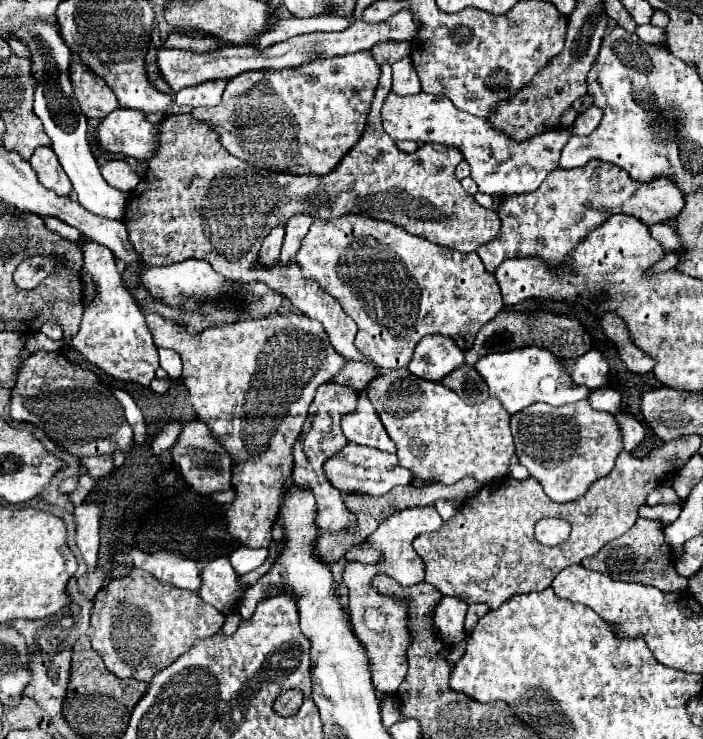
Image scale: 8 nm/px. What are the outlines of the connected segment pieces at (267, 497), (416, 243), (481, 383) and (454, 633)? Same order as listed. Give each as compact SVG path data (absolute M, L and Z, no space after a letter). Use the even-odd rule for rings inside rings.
M155 312L145 316L157 348L171 348L183 360L181 380L191 394L193 408L205 424L209 424L213 436L221 440L227 452L235 458L233 488L237 498L227 506L227 528L249 548L269 548L271 528L279 510L285 476L291 476L293 468L293 442L297 440L307 408L315 396L319 384L329 382L345 366L345 358L329 344L329 336L317 320L309 320L305 314L273 314L257 320L241 320L215 328L205 328L201 334L189 334L183 324L163 320Z
M345 214L341 218L321 220L317 218L297 252L297 264L307 278L313 278L329 292L347 316L353 318L359 332L355 336L357 350L375 362L381 370L395 370L407 366L415 344L425 334L445 334L467 352L473 348L477 332L497 316L503 308L503 298L495 276L483 268L481 258L475 252L461 254L445 246L437 246L421 236L413 236L397 224L365 218L361 214Z
M461 364L459 368L455 368L449 376L445 376L443 384L457 392L467 404L481 404L489 398L485 380L481 380L481 374L469 364Z
M443 596L435 612L437 636L449 644L457 644L465 640L465 630L463 630L465 612L467 612L467 604L461 598Z

